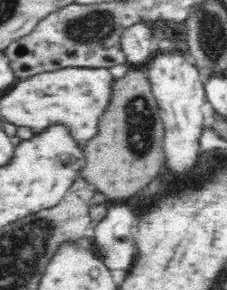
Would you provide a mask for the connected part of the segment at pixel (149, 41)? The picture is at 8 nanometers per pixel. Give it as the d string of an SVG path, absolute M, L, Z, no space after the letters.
M143 23L132 24L130 27L127 27L120 34L118 40L120 51L125 53L128 64L142 69L145 69L144 65L149 62L149 57L153 55L153 52L157 51L157 48L162 46L162 41L164 41L162 37L156 35L156 31Z

